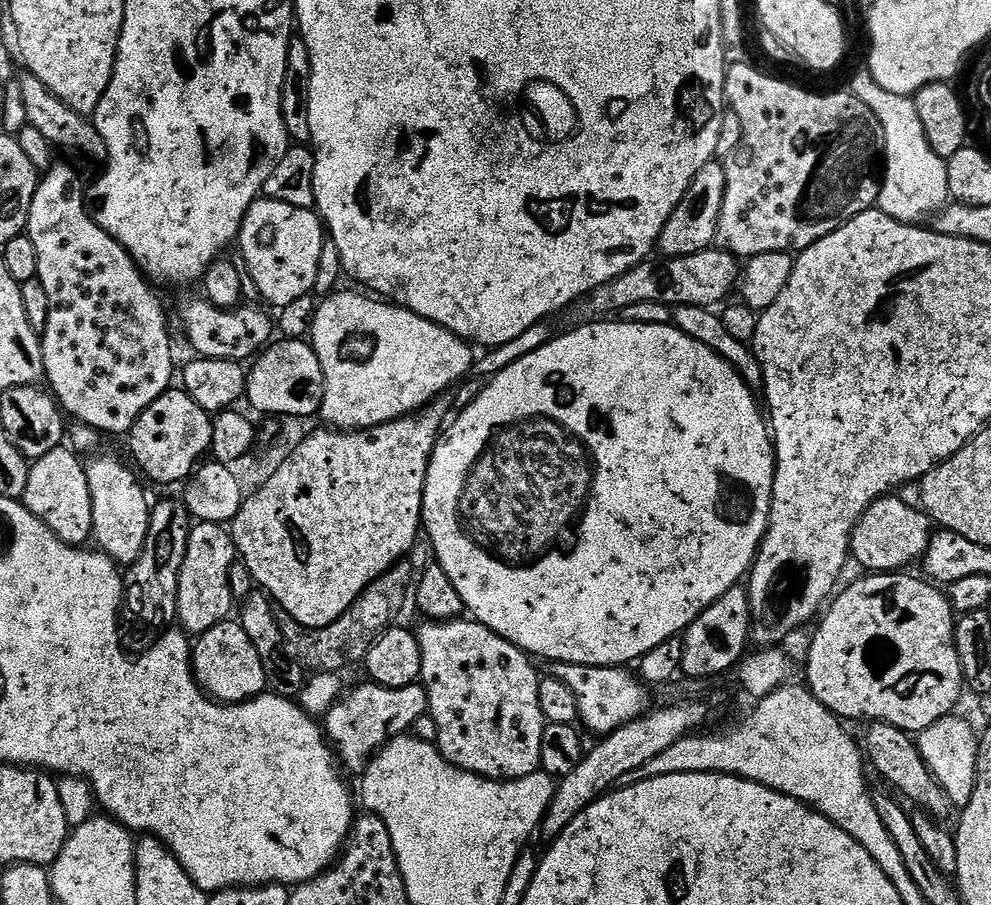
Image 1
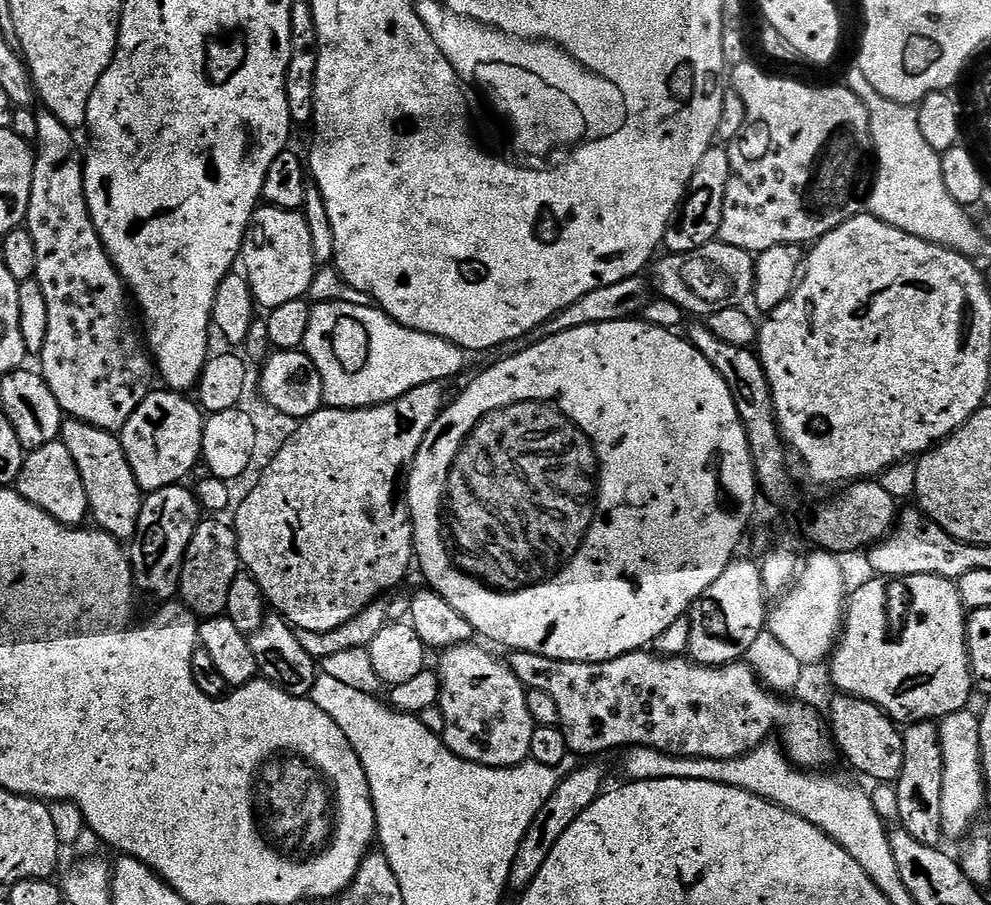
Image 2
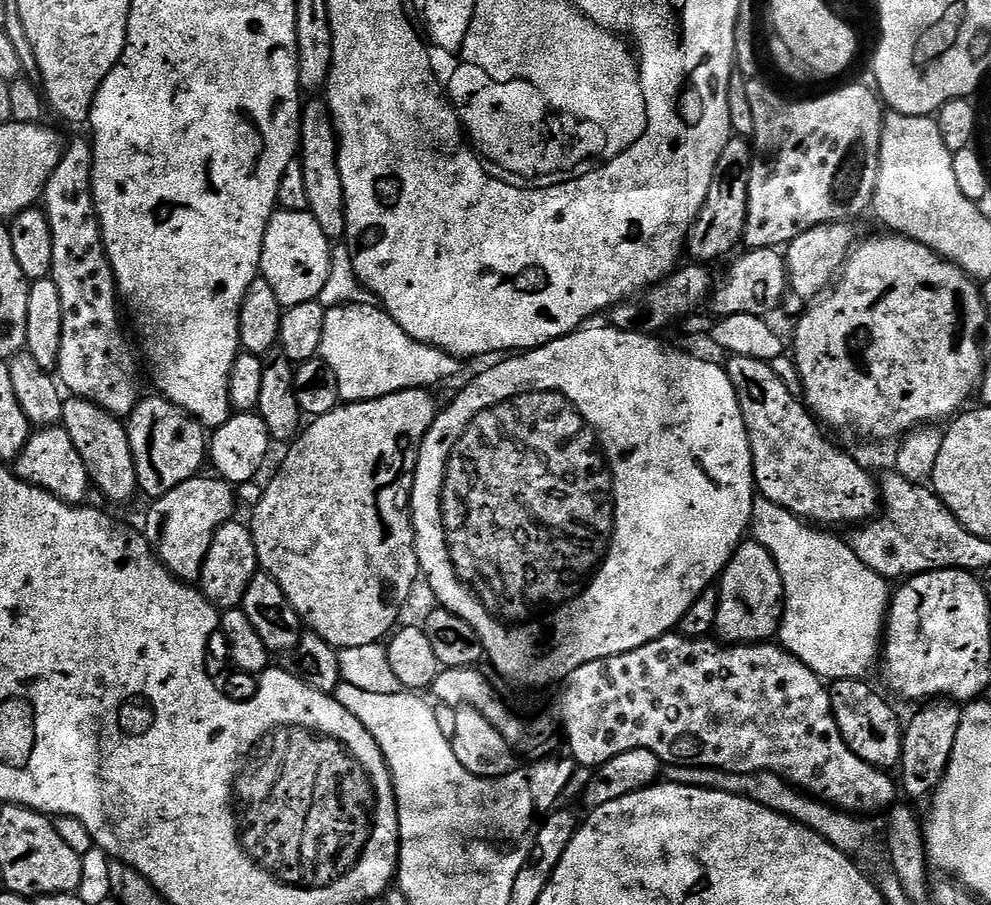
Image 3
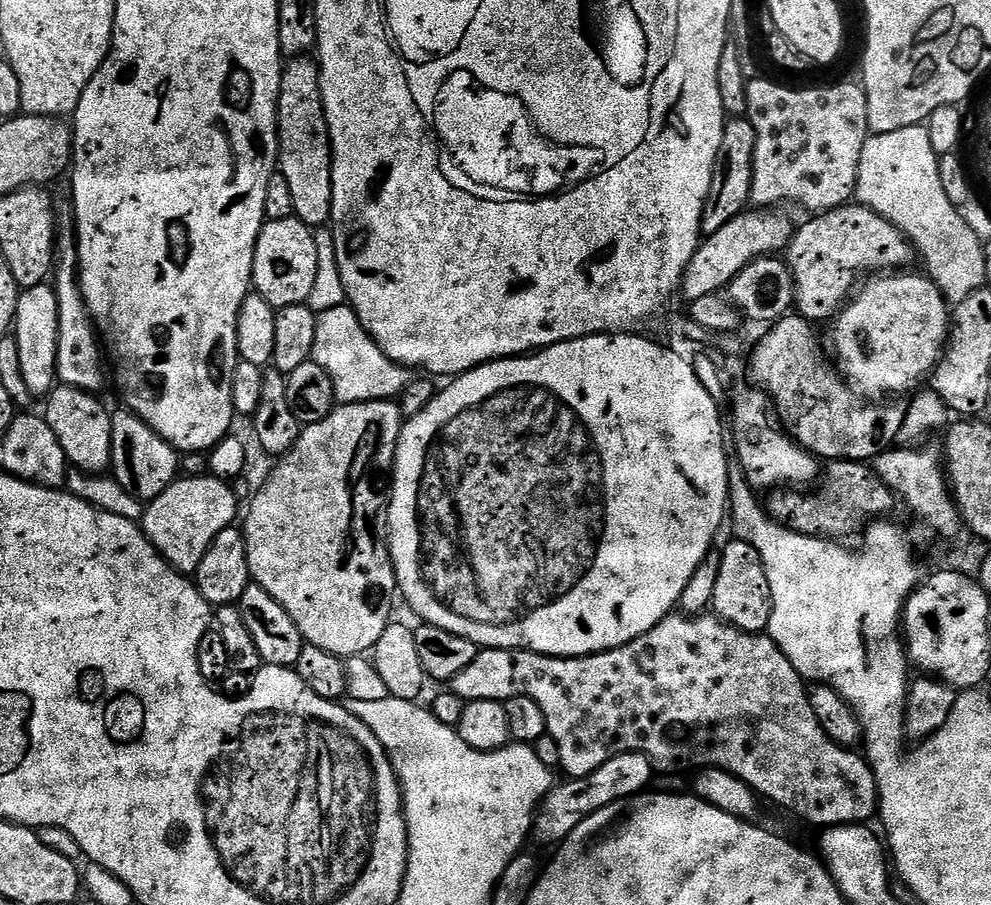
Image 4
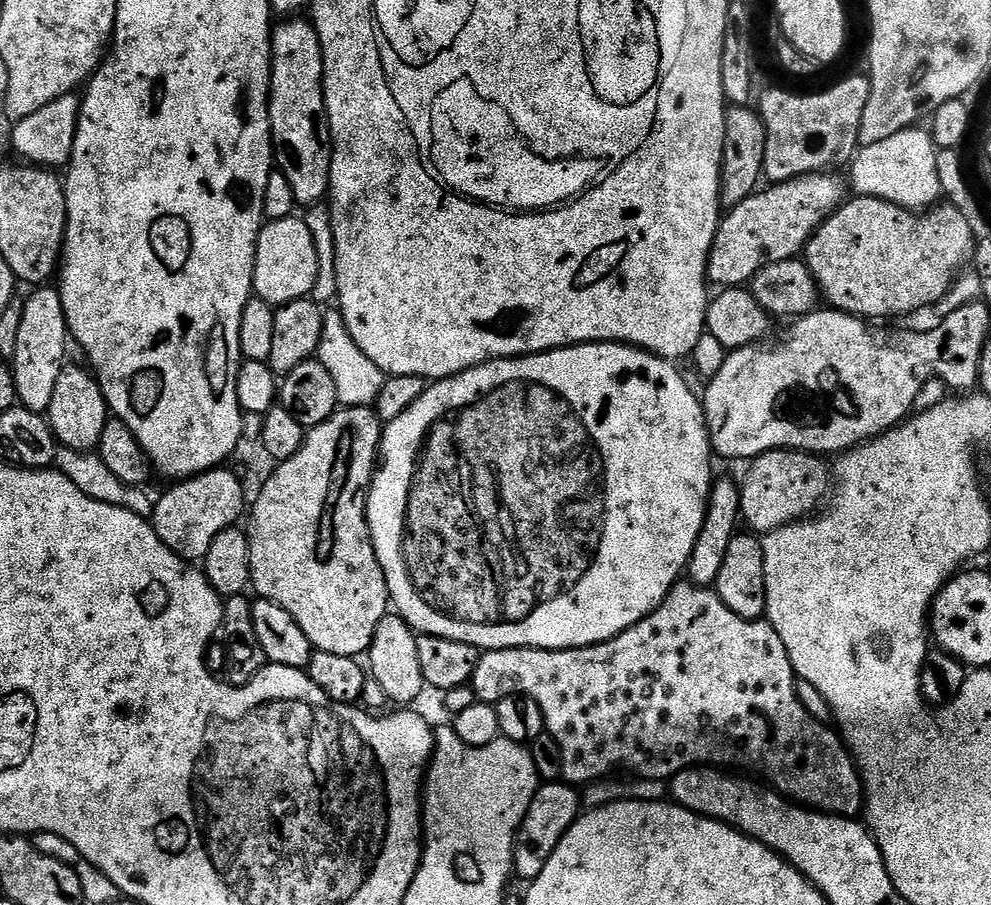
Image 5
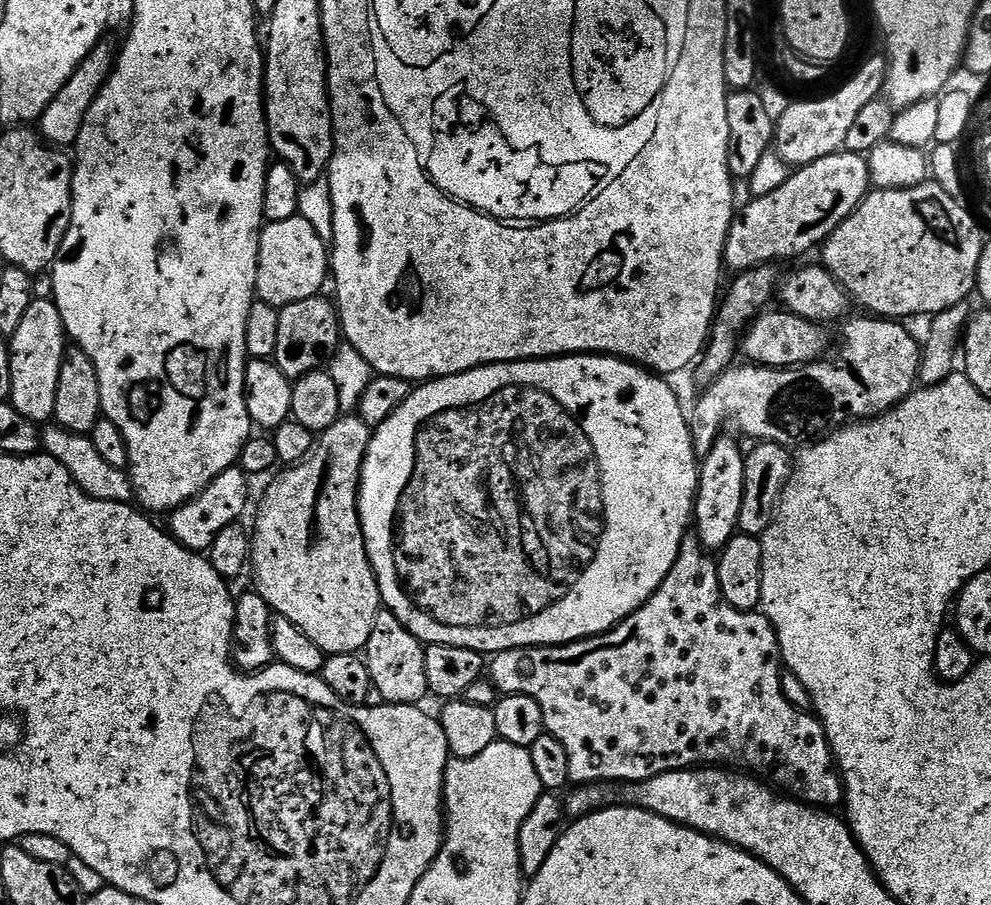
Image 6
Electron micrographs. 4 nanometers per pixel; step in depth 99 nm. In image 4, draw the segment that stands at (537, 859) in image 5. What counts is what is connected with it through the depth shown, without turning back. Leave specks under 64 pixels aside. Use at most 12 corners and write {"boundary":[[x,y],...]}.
{"boundary":[[623,752],[553,785],[535,835],[553,844],[590,814],[647,791],[654,765]]}

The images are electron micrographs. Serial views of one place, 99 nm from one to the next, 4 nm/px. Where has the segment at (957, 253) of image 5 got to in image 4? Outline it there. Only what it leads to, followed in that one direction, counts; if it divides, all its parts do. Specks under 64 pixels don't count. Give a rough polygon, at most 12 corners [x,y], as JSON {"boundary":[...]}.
{"boundary":[[859,202],[795,229],[795,307],[835,317],[865,274],[911,265],[909,238]]}

